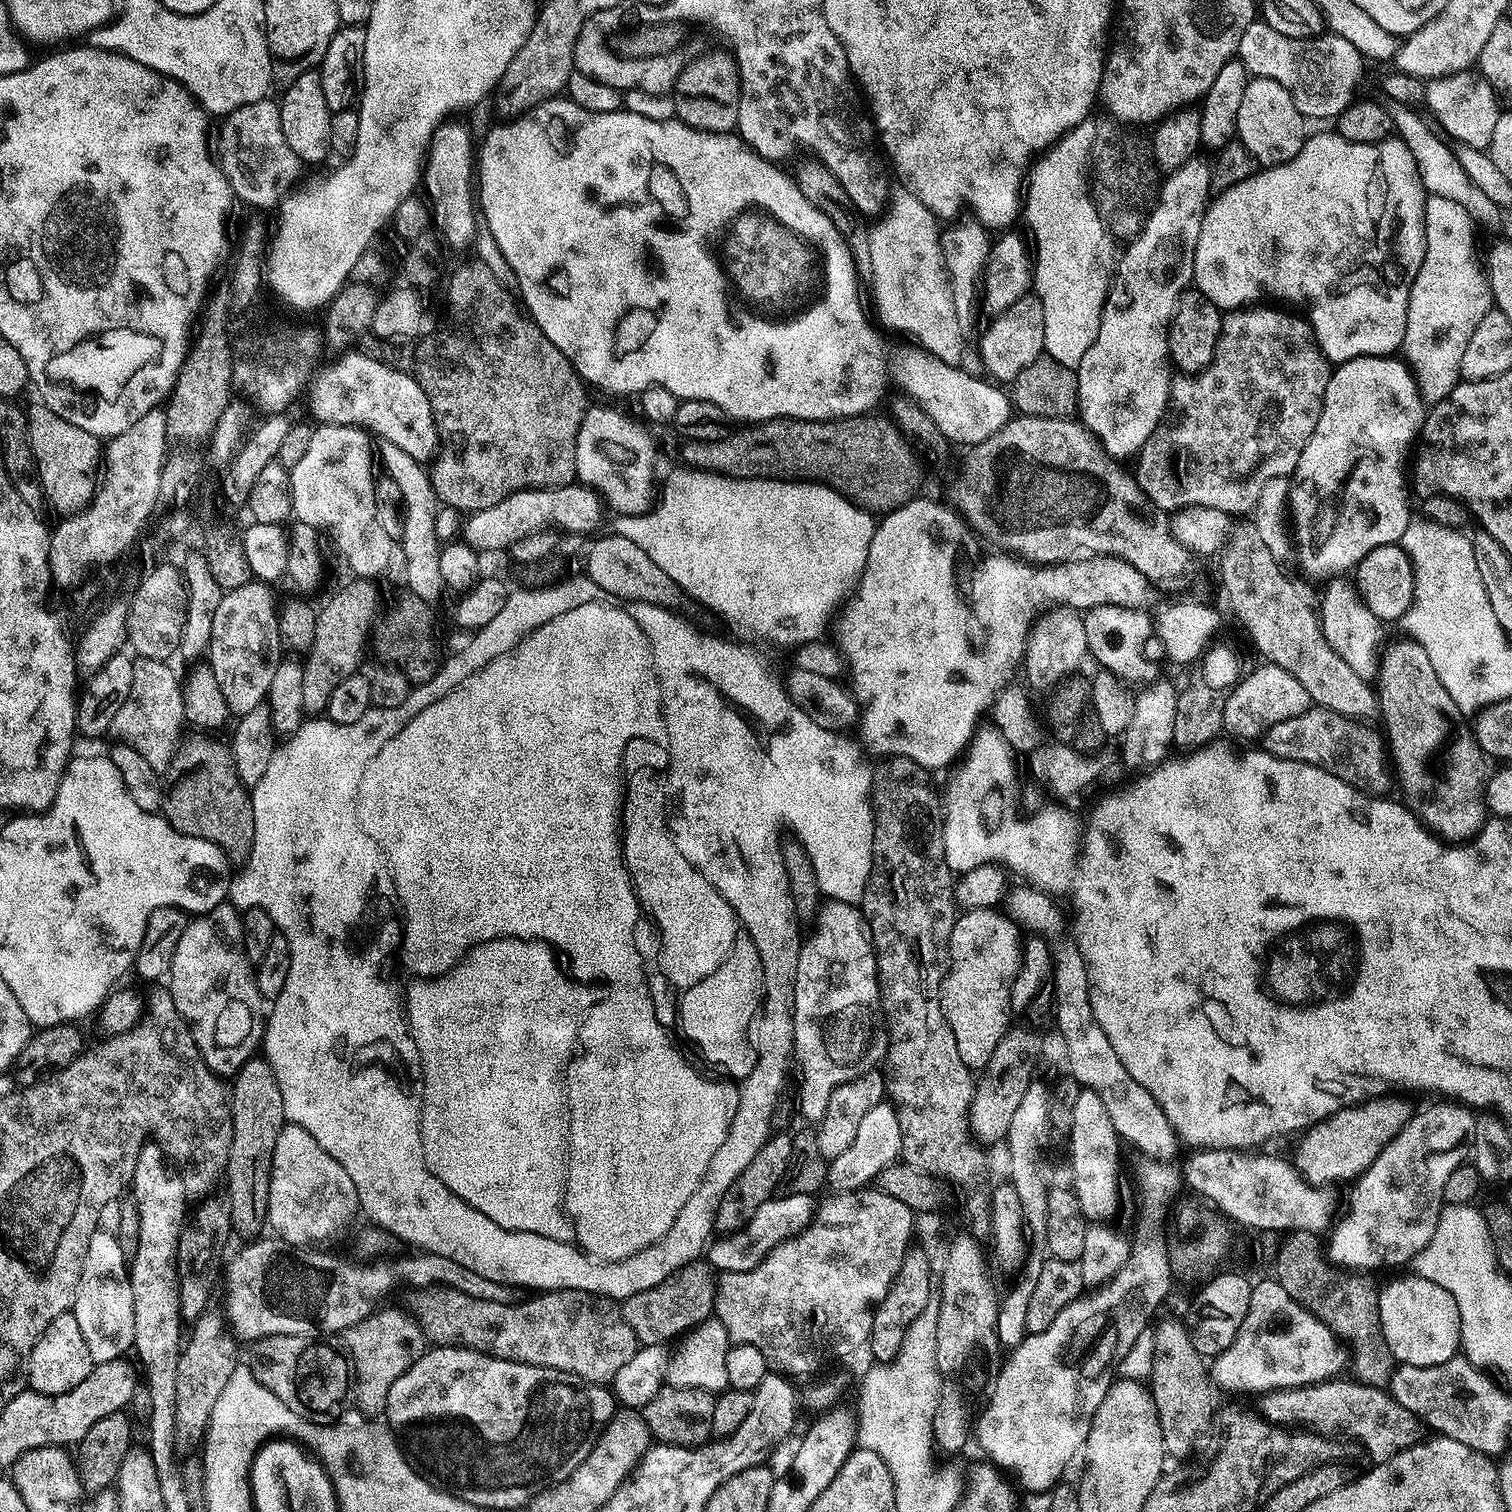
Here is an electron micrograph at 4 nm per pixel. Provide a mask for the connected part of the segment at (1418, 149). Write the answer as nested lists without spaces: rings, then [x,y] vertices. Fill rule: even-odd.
[[[1392,102],[1387,105],[1387,109],[1393,129],[1408,147],[1410,154],[1414,154],[1414,162],[1418,166],[1418,174],[1425,193],[1428,196],[1450,198],[1450,202],[1460,202],[1468,217],[1479,227],[1480,224],[1484,228],[1498,227],[1502,208],[1486,198],[1486,195],[1482,194],[1478,186],[1470,180],[1470,176],[1466,174],[1458,158],[1453,154],[1449,141],[1441,133],[1431,131],[1427,126],[1427,119],[1424,116],[1420,117],[1415,112],[1417,110],[1415,107]]]

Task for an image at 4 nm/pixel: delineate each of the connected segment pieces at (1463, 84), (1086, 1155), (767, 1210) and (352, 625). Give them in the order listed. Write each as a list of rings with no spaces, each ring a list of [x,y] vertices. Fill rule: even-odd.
[[[1476,70],[1451,72],[1429,79],[1426,84],[1426,105],[1432,110],[1431,115],[1440,123],[1443,131],[1455,140],[1483,150],[1491,142],[1495,123],[1502,111],[1501,105],[1496,105],[1496,100],[1496,89],[1491,88],[1486,77]]]
[[[1083,1089],[1074,1113],[1074,1126],[1068,1137],[1072,1162],[1072,1189],[1086,1220],[1104,1222],[1118,1208],[1118,1172],[1122,1142],[1114,1130],[1110,1114],[1098,1094]]]
[[[775,1195],[772,1199],[762,1202],[758,1210],[754,1210],[754,1218],[750,1218],[750,1222],[746,1222],[744,1228],[738,1229],[737,1232],[717,1235],[706,1249],[706,1259],[717,1273],[750,1270],[758,1266],[758,1262],[762,1262],[766,1254],[770,1254],[770,1250],[798,1235],[812,1220],[813,1211],[814,1200],[811,1195]]]
[[[352,578],[341,592],[336,592],[324,604],[324,609],[314,616],[314,638],[303,657],[304,675],[302,677],[302,706],[305,713],[320,714],[334,694],[334,686],[342,678],[350,678],[361,671],[364,651],[368,648],[368,635],[380,608],[380,592],[368,578]]]

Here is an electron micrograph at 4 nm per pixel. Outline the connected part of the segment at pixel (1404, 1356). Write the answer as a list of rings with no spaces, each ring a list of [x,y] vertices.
[[[1415,1274],[1394,1279],[1379,1296],[1380,1329],[1399,1363],[1432,1366],[1452,1359],[1461,1347],[1461,1314],[1454,1296]]]

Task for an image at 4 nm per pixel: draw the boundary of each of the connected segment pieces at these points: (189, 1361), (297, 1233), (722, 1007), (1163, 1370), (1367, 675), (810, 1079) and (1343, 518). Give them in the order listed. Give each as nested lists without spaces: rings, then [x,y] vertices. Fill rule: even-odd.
[[[209,1310],[194,1322],[192,1337],[187,1337],[180,1350],[180,1361],[176,1371],[176,1393],[174,1394],[174,1438],[177,1453],[192,1452],[201,1447],[208,1431],[208,1423],[216,1400],[226,1390],[230,1374],[238,1367],[236,1360],[237,1341],[226,1333],[219,1311]]]
[[[288,1122],[278,1134],[272,1159],[268,1224],[279,1239],[296,1247],[314,1246],[340,1233],[360,1212],[357,1186],[308,1131]]]
[[[738,924],[733,927],[733,938],[725,957],[723,957],[711,970],[710,973],[705,973],[697,981],[692,981],[688,984],[688,998],[684,1000],[684,1044],[688,1048],[688,1052],[696,1054],[706,1070],[730,1070],[734,1074],[746,1074],[749,1068],[754,1067],[756,1059],[760,1055],[760,1047],[756,1043],[758,1034],[754,1032],[754,1038],[750,1038],[752,1026],[757,1026],[756,1018],[766,1016],[766,986],[769,984],[769,979],[764,971],[764,960],[758,962],[756,956],[762,953],[756,946],[756,940],[750,932],[744,932],[748,938],[742,934],[743,929]]]
[[[1183,1319],[1164,1320],[1160,1325],[1155,1325],[1154,1366],[1150,1377],[1150,1391],[1154,1398],[1154,1406],[1158,1410],[1158,1422],[1162,1426],[1165,1453],[1169,1457],[1186,1455],[1195,1446],[1196,1439],[1207,1430],[1208,1423],[1211,1420],[1213,1423],[1218,1403],[1216,1404],[1215,1394],[1217,1393],[1214,1391],[1209,1365],[1205,1357],[1200,1356],[1198,1350],[1194,1350],[1194,1342],[1188,1333],[1188,1325]]]
[[[1332,578],[1328,584],[1328,589],[1324,592],[1320,604],[1318,600],[1318,615],[1320,617],[1320,628],[1324,631],[1326,642],[1330,642],[1330,646],[1338,654],[1338,658],[1342,658],[1342,662],[1346,662],[1346,666],[1350,666],[1350,670],[1354,670],[1354,674],[1358,674],[1358,678],[1369,682],[1377,679],[1381,667],[1382,649],[1385,647],[1384,640],[1385,625],[1377,616],[1370,614],[1370,610],[1362,601],[1360,601],[1360,593],[1356,591],[1355,583],[1351,579],[1336,580],[1340,578]]]
[[[835,898],[825,901],[818,909],[814,923],[811,925],[812,933],[803,937],[800,945],[800,957],[798,958],[798,970],[796,971],[796,981],[794,982],[794,1042],[791,1051],[794,1058],[800,1062],[800,1112],[806,1119],[811,1122],[819,1122],[826,1114],[826,1102],[830,1098],[830,1094],[834,1094],[834,1090],[838,1086],[842,1086],[846,1082],[850,1082],[854,1078],[858,1078],[862,1074],[873,1071],[877,1067],[876,1064],[885,1059],[888,1054],[888,1029],[884,1018],[884,1009],[880,1006],[880,979],[876,973],[876,951],[872,949],[872,935],[868,932],[866,921],[863,917],[863,911],[855,904],[843,903]]]
[[[1359,356],[1353,360],[1343,361],[1339,366],[1333,367],[1332,377],[1330,382],[1326,386],[1326,394],[1324,395],[1324,409],[1322,414],[1318,418],[1318,426],[1314,426],[1314,434],[1310,434],[1310,442],[1306,442],[1306,446],[1300,452],[1300,457],[1298,458],[1298,466],[1292,471],[1290,477],[1290,487],[1288,489],[1288,506],[1290,509],[1290,524],[1296,527],[1296,540],[1301,544],[1302,547],[1308,548],[1308,568],[1312,572],[1332,572],[1328,574],[1336,574],[1339,568],[1348,568],[1348,570],[1355,569],[1356,565],[1362,562],[1362,558],[1366,558],[1366,554],[1370,554],[1370,550],[1374,550],[1378,546],[1386,546],[1387,544],[1395,544],[1400,541],[1402,534],[1408,529],[1410,523],[1410,515],[1408,516],[1408,492],[1410,496],[1410,480],[1406,475],[1406,465],[1410,460],[1410,453],[1413,451],[1414,445],[1417,443],[1420,430],[1424,427],[1424,418],[1426,415],[1426,405],[1424,399],[1420,397],[1420,391],[1416,385],[1416,379],[1412,376],[1412,370],[1408,367],[1407,363],[1403,359],[1397,358],[1397,360],[1392,360],[1396,358],[1389,358],[1388,356]]]

